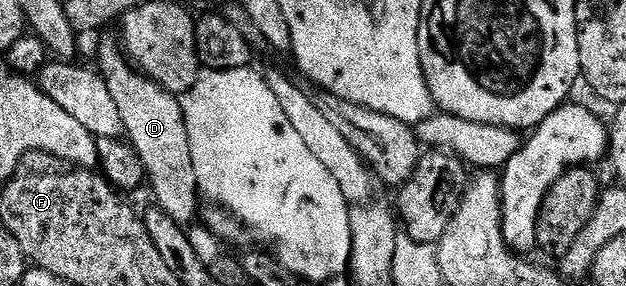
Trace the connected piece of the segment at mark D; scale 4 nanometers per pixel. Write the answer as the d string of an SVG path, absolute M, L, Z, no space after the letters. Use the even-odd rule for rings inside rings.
M111 42L102 44L99 50L99 72L106 80L106 88L112 99L116 101L127 140L138 152L145 168L156 205L180 226L188 225L196 219L199 189L196 173L193 172L182 101L158 82L139 73L130 64L124 51L116 46Z

